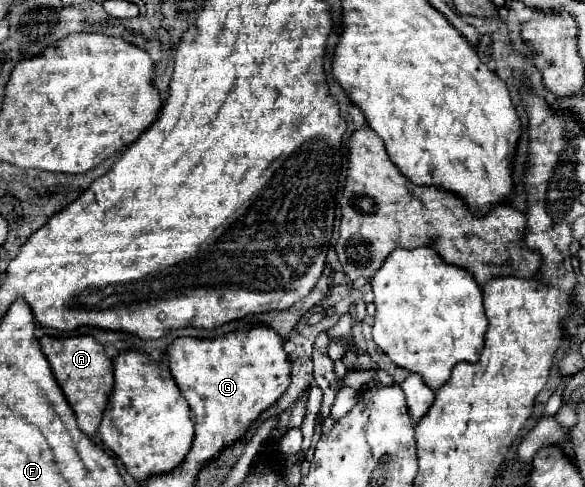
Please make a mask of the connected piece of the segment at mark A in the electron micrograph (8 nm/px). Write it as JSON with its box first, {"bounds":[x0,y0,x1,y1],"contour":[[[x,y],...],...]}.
{"bounds":[40,336,112,436],"contour":[[[44,336],[40,340],[40,346],[44,348],[44,356],[50,362],[52,374],[56,382],[60,384],[66,400],[70,402],[76,418],[78,418],[78,428],[92,436],[102,420],[104,408],[108,404],[108,398],[112,394],[112,360],[106,356],[104,346],[96,342],[92,336],[74,336],[74,338],[48,338]]]}

